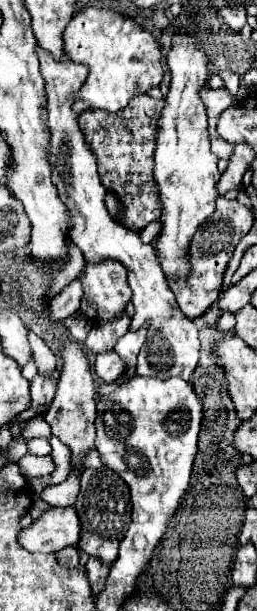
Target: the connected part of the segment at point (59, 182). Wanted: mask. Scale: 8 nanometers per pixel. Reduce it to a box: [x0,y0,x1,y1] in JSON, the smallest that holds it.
[38,47,200,381]

